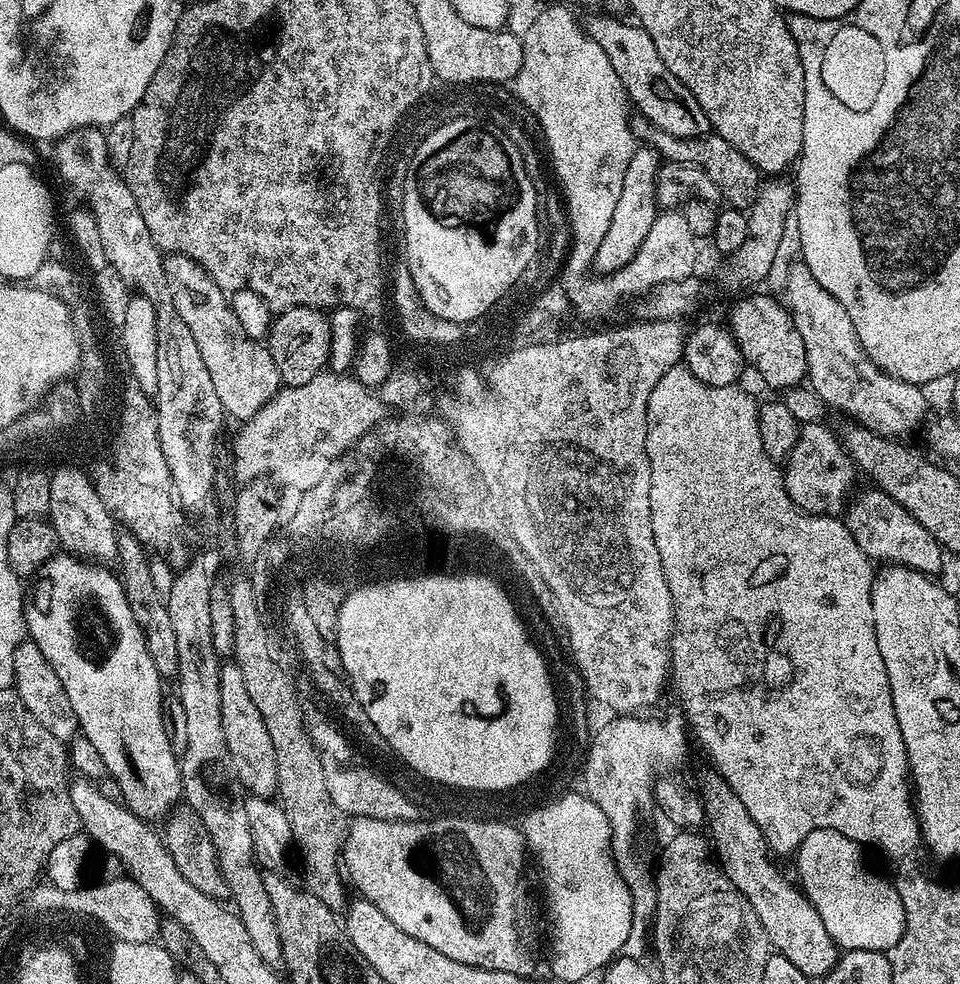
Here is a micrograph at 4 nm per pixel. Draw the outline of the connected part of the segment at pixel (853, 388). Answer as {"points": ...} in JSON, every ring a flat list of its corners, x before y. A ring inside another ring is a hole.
{"points":[[793,262,790,266,782,303,791,314,794,326,798,326,802,346,806,346,807,383,829,409,837,408,848,415,845,417,889,438,904,438,907,432,925,423,924,415,928,412,925,389,886,374,868,357,856,336,854,322,850,322,850,314,846,314,838,298,821,286,803,262]]}

